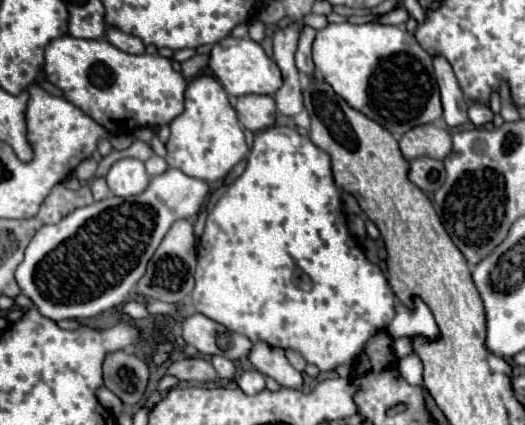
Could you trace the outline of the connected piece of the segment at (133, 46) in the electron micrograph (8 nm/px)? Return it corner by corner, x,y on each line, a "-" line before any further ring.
107,28
105,40
109,40
113,46
117,46
119,50
123,50
127,54
145,54
145,44
139,38
129,36
117,28

